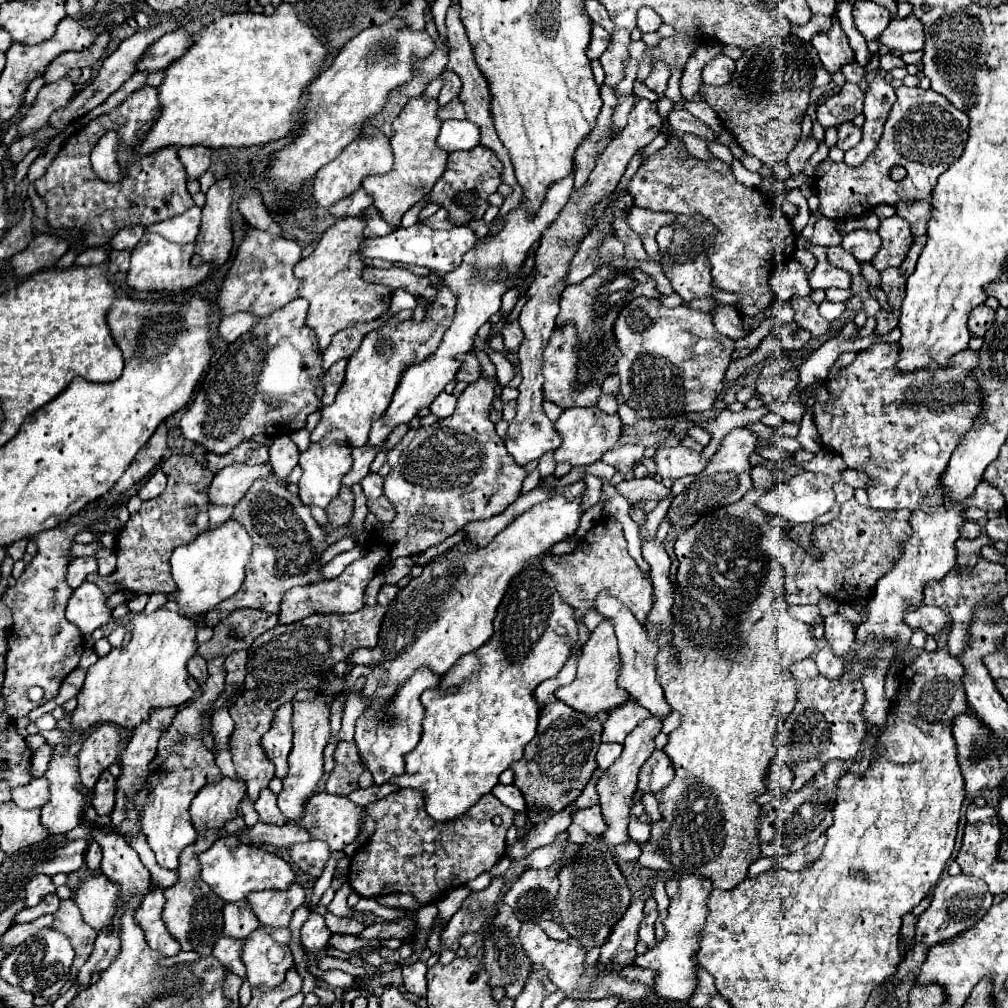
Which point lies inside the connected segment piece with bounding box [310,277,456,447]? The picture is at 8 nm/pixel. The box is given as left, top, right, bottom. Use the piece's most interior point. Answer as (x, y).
(373, 372)

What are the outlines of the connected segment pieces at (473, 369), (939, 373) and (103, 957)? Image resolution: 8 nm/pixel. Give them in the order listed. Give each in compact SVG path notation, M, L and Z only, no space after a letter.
M468 353L464 357L464 365L462 369L456 373L458 381L466 381L466 383L474 383L476 379L480 379L480 363L476 359L474 353Z
M874 343L860 351L850 365L840 367L838 377L814 383L814 405L810 411L824 447L834 449L846 465L860 469L870 477L866 493L872 509L906 507L916 511L922 509L922 501L926 497L944 493L944 489L940 489L940 477L948 467L948 457L964 433L970 431L976 417L984 411L980 385L974 381L980 357L978 351L968 347L952 355L948 365L938 365L934 361L916 373L900 373L896 367L898 357L900 343Z
M114 917L114 931L112 933L100 933L96 943L94 943L94 951L88 957L86 965L80 969L80 973L76 975L76 995L80 995L84 989L90 987L90 977L94 973L102 973L104 969L108 969L108 965L114 961L118 949L120 949L120 939L118 939L118 921Z

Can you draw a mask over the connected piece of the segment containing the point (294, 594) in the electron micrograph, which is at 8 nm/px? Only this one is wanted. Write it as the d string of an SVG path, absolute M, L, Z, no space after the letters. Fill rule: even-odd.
M373 545L368 550L367 556L360 558L360 561L350 563L342 575L328 579L328 581L320 581L316 585L304 585L304 587L296 587L292 591L288 591L284 595L284 601L280 605L280 617L278 623L294 623L300 621L312 613L356 613L358 609L364 607L364 593L366 587L370 583L370 579L374 577L378 571L378 560L380 563L379 552L384 550L380 545ZM372 556L377 559L373 559Z

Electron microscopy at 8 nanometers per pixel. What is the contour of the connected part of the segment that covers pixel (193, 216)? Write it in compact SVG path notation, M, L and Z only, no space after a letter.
M194 205L192 209L188 209L186 213L178 217L172 217L170 221L160 221L160 223L150 225L148 231L154 231L174 243L192 243L198 235L200 215L202 215L202 207Z

